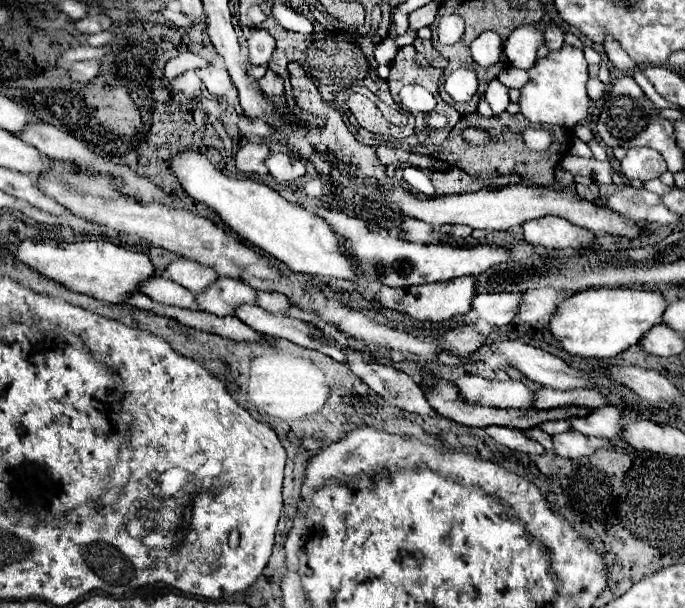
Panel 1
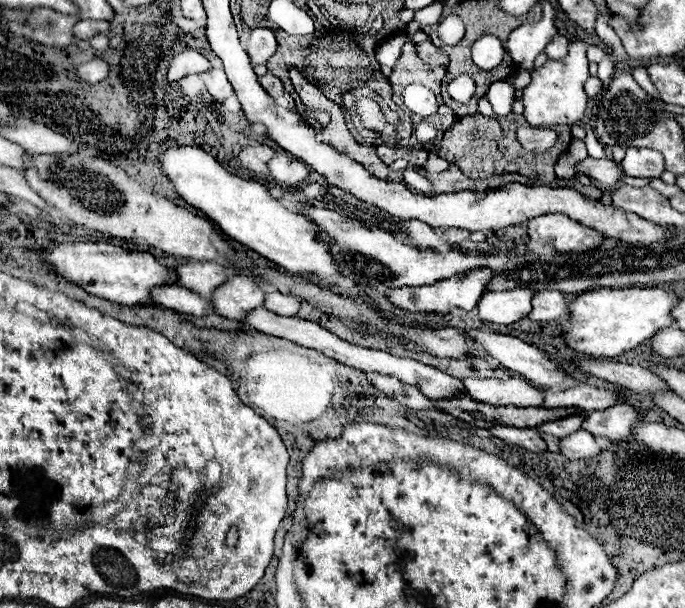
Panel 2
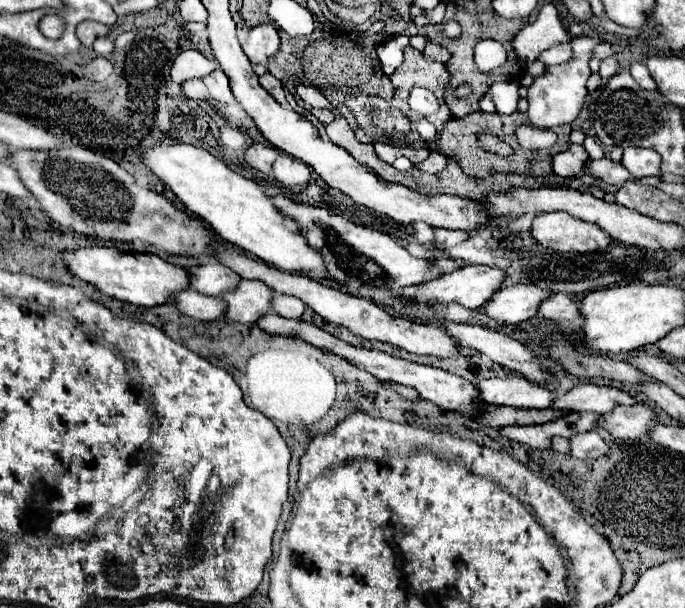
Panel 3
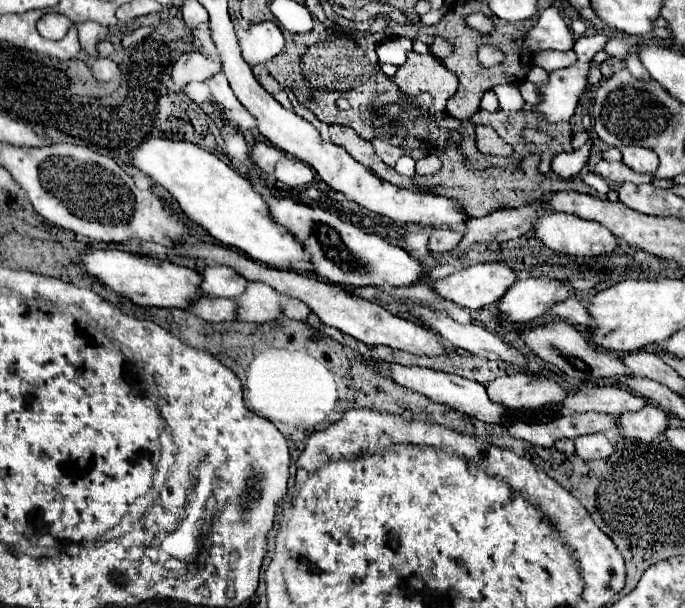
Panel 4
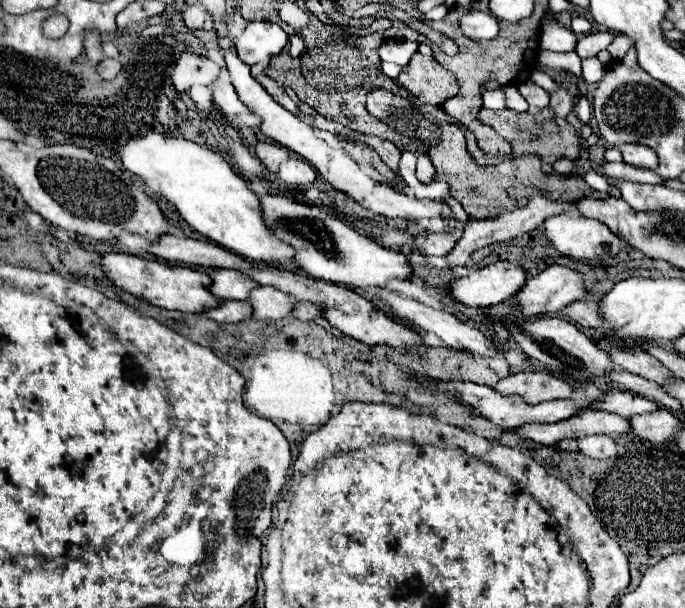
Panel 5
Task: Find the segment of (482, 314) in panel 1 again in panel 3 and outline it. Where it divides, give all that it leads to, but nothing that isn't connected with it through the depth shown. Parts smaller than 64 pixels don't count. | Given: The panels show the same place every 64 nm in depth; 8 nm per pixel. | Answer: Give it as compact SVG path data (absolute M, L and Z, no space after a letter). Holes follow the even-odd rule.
M514 284L508 288L502 288L486 306L482 308L486 316L506 322L506 324L518 324L534 318L534 314L540 308L540 302L544 302L548 296L552 296L552 290L538 288L536 284Z

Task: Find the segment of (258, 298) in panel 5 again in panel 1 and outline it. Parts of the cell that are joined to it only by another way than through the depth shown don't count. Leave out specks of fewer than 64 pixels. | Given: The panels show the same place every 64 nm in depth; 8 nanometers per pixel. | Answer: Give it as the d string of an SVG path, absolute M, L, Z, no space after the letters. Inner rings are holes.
M220 276L202 296L196 296L204 312L216 316L234 316L236 308L242 304L256 304L258 292L238 278Z

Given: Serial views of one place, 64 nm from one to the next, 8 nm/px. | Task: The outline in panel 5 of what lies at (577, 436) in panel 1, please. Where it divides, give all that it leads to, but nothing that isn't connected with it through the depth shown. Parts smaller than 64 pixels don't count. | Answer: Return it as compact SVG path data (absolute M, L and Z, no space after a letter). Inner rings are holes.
M596 434L596 436L584 436L578 440L580 452L590 458L612 458L616 456L616 442L610 436Z

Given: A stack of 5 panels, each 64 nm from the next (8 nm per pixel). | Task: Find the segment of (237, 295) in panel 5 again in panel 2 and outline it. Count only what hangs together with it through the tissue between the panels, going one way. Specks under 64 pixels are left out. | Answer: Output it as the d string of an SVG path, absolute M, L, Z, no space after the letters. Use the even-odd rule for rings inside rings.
M188 262L176 268L180 286L198 292L202 298L210 298L218 286L234 278L232 268L224 268L216 262Z

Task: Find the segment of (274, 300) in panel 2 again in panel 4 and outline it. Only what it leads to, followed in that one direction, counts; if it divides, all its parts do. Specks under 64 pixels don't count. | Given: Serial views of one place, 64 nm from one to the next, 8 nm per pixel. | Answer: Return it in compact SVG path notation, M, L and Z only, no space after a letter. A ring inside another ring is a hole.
M282 296L282 308L284 308L284 316L294 320L306 320L308 314L312 312L304 302L288 298L288 296Z

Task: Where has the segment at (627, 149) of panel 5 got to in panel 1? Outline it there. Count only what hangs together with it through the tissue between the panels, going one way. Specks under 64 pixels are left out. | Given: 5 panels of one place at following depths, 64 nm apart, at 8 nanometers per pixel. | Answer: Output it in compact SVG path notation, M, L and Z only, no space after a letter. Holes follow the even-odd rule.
M630 148L622 160L622 174L628 180L652 180L666 172L664 158L652 148Z

